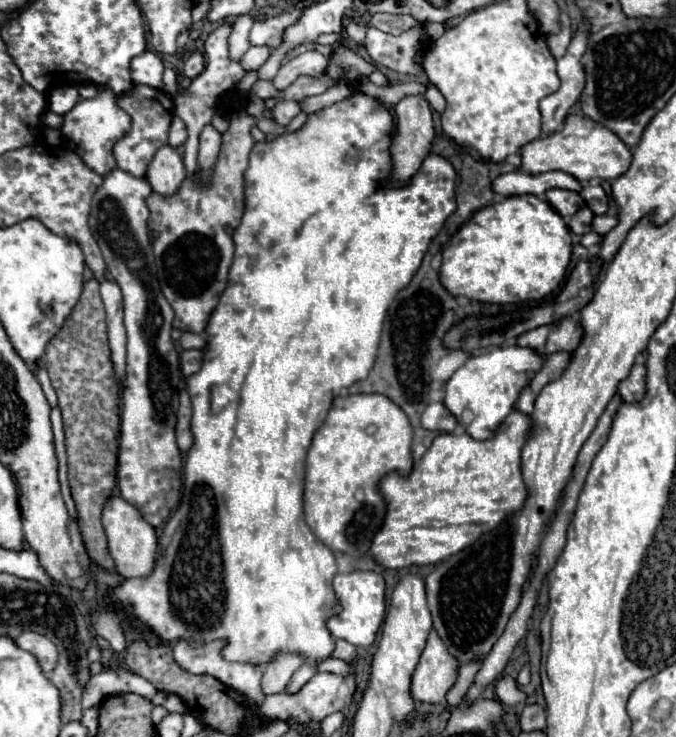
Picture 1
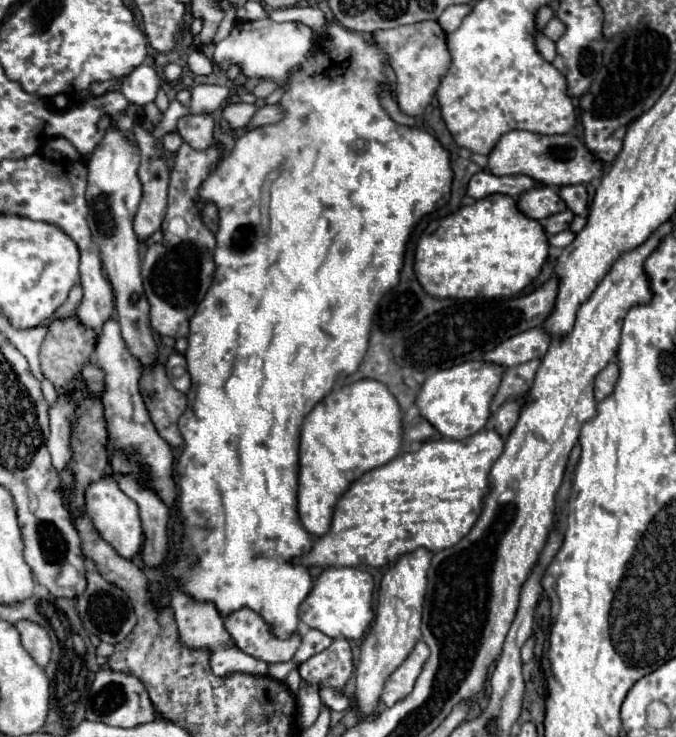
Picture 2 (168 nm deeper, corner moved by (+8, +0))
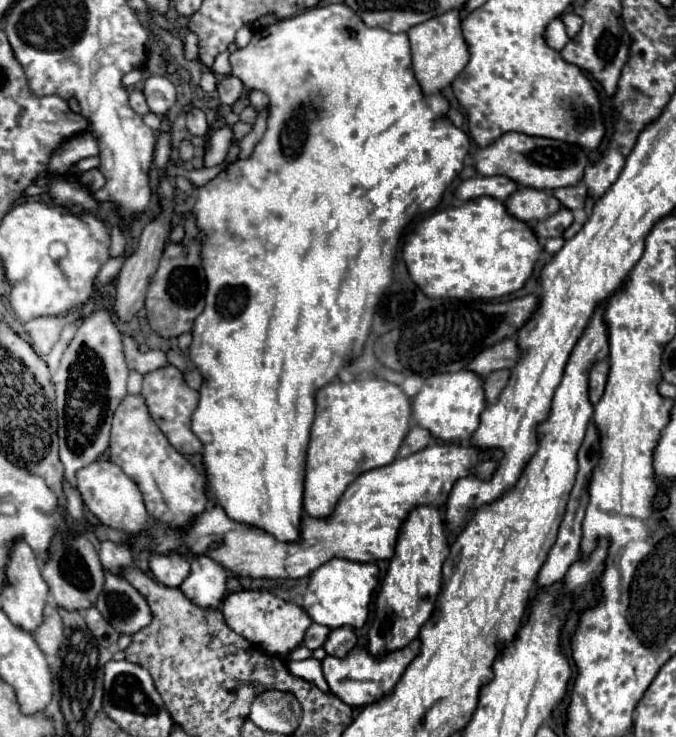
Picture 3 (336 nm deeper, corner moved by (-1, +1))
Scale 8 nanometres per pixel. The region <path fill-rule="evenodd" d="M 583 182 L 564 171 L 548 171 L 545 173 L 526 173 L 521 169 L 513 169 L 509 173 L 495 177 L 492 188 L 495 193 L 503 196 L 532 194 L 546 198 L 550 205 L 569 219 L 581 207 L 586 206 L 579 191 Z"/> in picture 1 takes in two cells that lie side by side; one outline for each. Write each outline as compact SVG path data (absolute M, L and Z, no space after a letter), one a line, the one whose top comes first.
M513 169L509 173L495 177L492 188L495 193L503 196L532 194L545 198L550 189L568 189L582 191L583 182L564 171L548 171L545 173L526 173L521 169Z
M550 189L546 192L545 198L565 219L569 219L569 217L572 217L581 207L586 206L579 192L568 189Z

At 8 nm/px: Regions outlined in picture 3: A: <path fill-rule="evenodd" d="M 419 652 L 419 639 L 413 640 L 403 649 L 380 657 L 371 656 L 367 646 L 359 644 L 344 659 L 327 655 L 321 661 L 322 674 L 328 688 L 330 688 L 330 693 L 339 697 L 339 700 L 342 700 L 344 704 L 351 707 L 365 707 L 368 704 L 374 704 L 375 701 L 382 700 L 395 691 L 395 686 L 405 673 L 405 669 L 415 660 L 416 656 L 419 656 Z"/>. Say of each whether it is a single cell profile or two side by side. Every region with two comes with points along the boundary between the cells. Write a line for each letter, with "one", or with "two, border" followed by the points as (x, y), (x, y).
A: one

